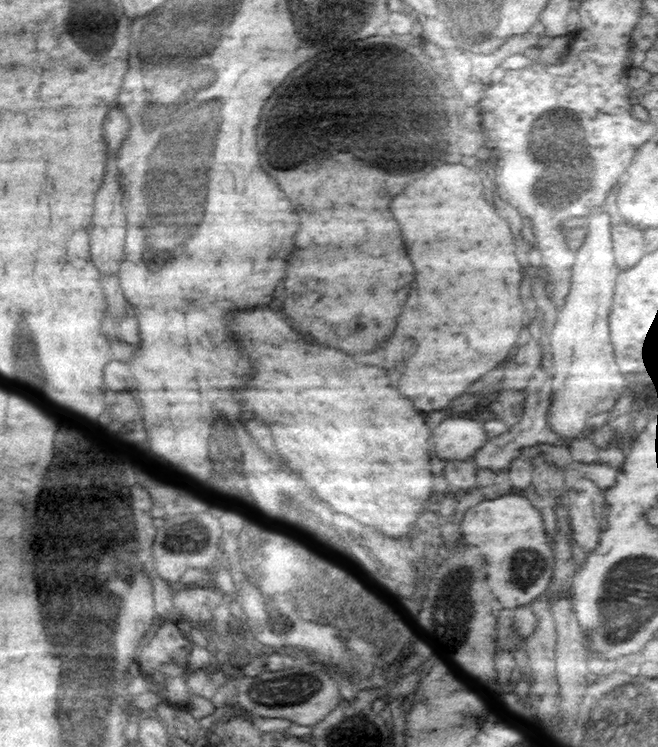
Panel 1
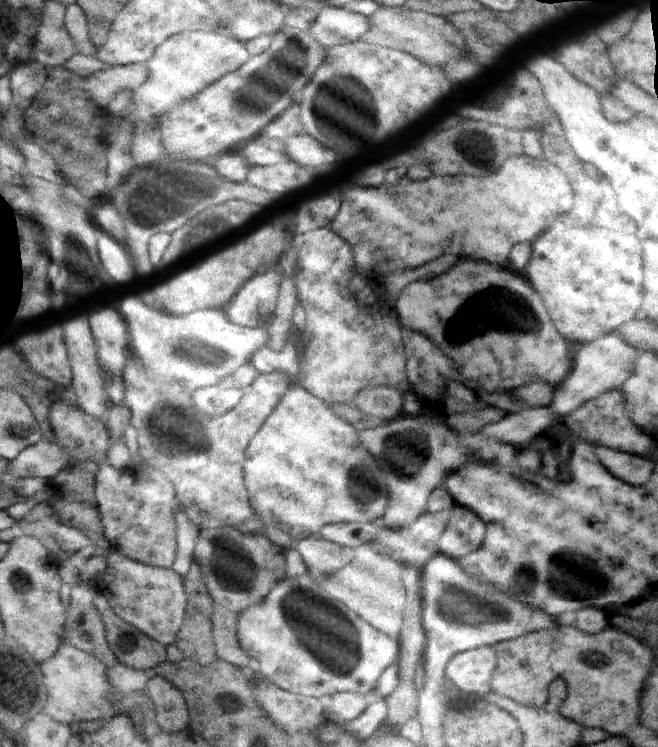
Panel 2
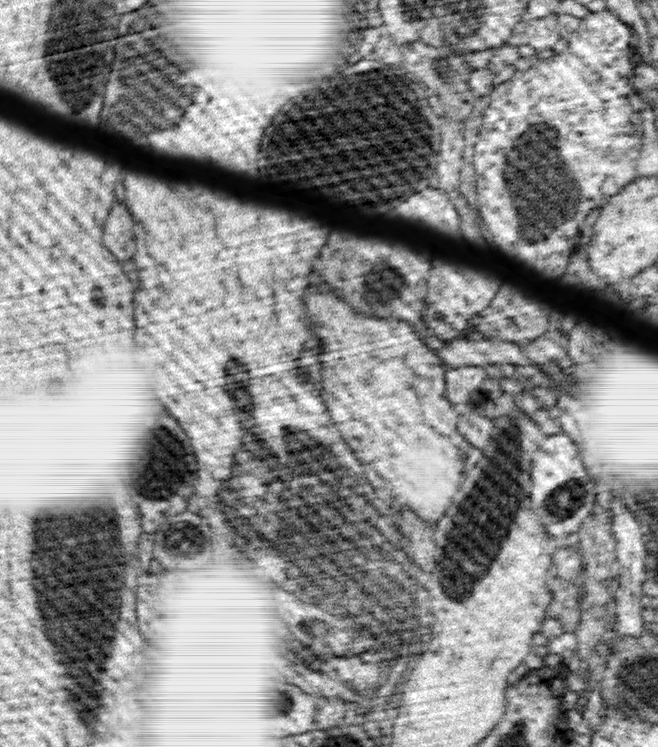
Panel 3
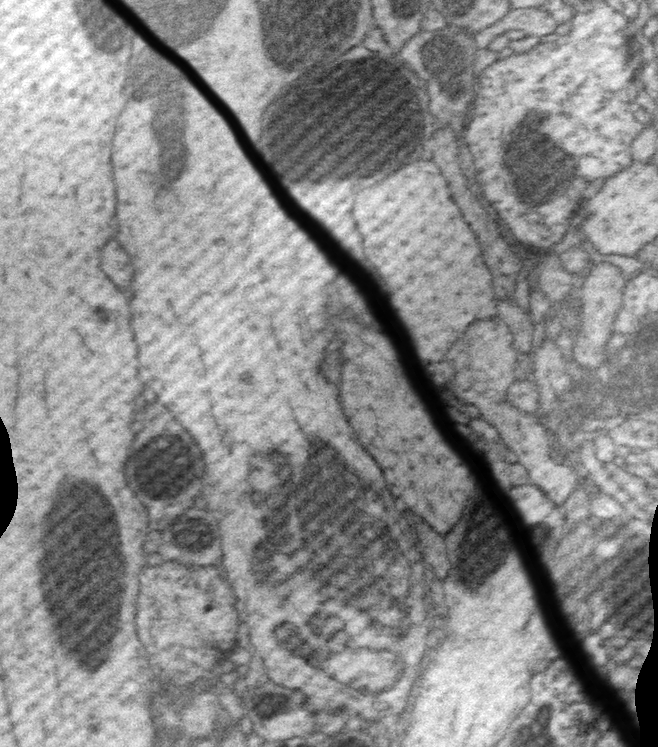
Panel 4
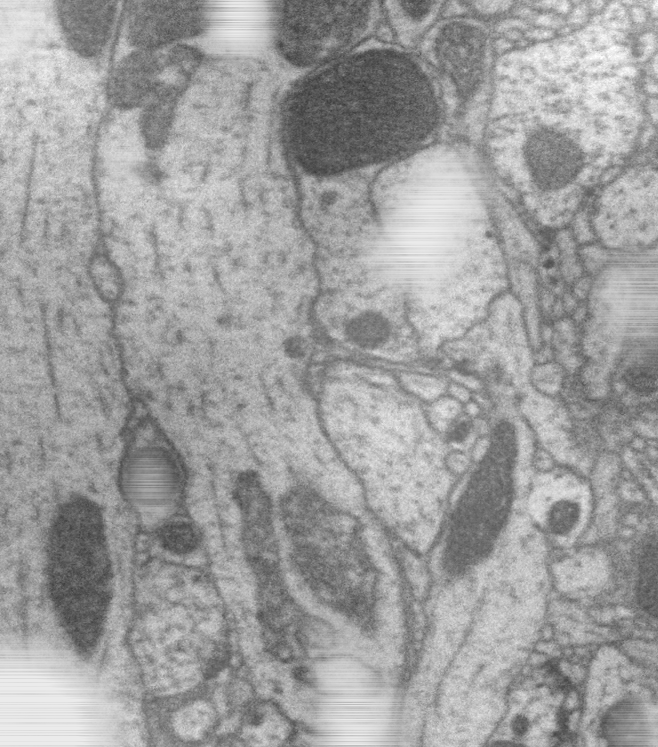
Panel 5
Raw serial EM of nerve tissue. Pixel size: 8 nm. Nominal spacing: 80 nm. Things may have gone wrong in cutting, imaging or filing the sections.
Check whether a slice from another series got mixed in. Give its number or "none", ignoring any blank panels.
2

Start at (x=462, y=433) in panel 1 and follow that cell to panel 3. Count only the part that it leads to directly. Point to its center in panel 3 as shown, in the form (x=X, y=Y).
(x=460, y=384)

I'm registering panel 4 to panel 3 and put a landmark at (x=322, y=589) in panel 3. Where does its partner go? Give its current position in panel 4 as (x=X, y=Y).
(x=334, y=587)

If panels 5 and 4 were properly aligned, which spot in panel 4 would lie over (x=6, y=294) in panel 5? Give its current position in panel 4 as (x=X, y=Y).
(x=13, y=289)

